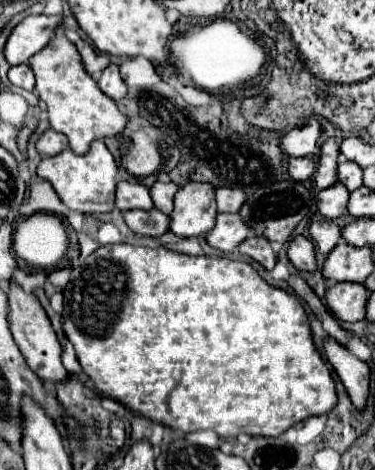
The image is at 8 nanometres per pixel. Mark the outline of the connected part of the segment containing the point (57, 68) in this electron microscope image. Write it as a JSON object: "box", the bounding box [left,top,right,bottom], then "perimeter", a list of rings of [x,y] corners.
{"box":[28,31,128,155],"perimeter":[[[58,31],[42,51],[32,55],[28,63],[36,75],[38,97],[48,107],[52,129],[68,137],[70,149],[74,153],[84,155],[92,141],[104,139],[108,135],[118,135],[124,129],[128,117],[120,113],[116,103],[98,89],[96,81],[90,75],[86,75],[76,47],[66,39],[62,31]]]}

